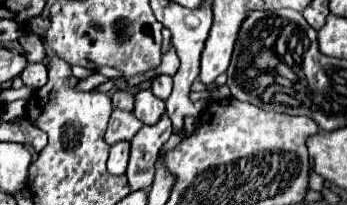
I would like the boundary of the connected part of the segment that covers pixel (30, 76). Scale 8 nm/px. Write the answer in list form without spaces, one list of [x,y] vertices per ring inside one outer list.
[[[29,63],[23,73],[21,73],[21,79],[27,87],[43,87],[47,83],[47,67],[45,63]]]

